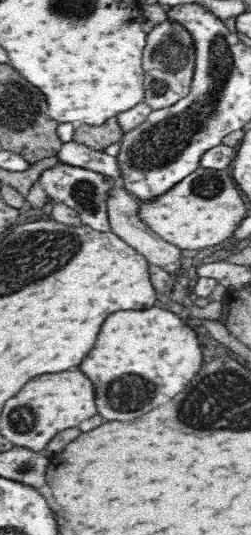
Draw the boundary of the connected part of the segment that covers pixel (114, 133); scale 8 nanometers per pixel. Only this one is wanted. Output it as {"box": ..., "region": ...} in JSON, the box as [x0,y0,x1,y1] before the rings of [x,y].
{"box":[73,117,125,153],"region":[[[115,117],[100,127],[89,127],[84,123],[76,125],[73,140],[103,153],[111,144],[120,143],[125,134],[124,125],[120,125],[120,121]]]}

